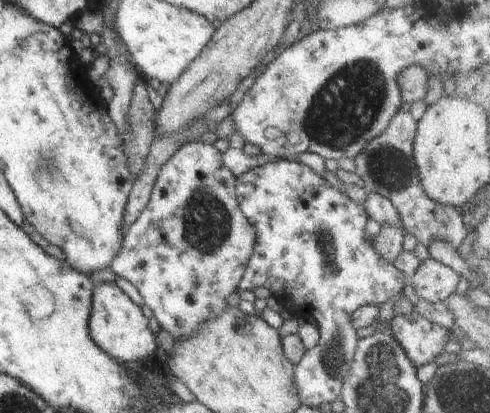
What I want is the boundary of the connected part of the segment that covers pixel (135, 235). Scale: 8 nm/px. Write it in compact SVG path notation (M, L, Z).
M193 142L182 145L172 158L162 166L146 208L140 212L140 215L136 218L136 222L128 228L128 232L124 236L122 248L120 248L120 254L116 254L116 260L112 260L112 264L110 264L110 270L118 278L127 280L138 290L142 298L144 298L145 305L152 309L153 317L156 318L160 329L166 330L173 339L176 338L178 340L178 338L190 336L192 332L198 330L198 324L202 324L204 320L210 320L216 314L220 316L220 312L227 308L227 301L232 292L238 291L238 282L242 280L246 266L250 261L254 249L254 228L246 220L246 216L244 216L239 208L234 192L235 183L236 177L224 165L222 153L218 152L213 144Z

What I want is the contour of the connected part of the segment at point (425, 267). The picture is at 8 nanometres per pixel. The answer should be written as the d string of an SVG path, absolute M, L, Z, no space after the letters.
M427 259L409 276L409 281L421 300L435 304L445 302L456 293L460 277L452 268L436 260Z

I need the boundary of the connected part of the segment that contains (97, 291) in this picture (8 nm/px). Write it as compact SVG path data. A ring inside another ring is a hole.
M112 282L94 283L92 292L92 308L88 329L90 338L105 354L120 364L138 362L152 354L163 362L168 362L170 357L163 349L158 349L156 336L151 332L148 322L141 308Z

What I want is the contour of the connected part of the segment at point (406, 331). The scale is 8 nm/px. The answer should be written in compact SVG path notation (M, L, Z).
M417 311L395 315L389 326L392 338L415 367L434 362L437 356L446 352L444 345L452 338L450 331L428 322Z

